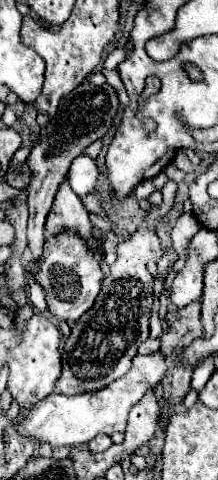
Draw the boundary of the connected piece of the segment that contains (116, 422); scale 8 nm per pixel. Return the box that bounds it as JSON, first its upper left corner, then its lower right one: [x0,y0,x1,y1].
[18,351,166,447]

